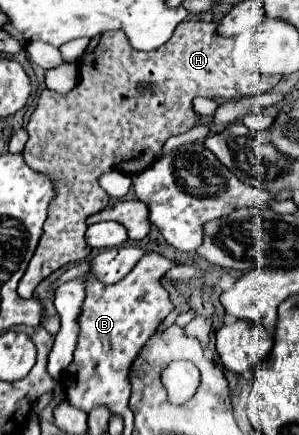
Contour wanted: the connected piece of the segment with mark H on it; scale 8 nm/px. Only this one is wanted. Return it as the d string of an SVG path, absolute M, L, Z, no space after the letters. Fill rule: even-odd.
M183 20L171 40L161 48L149 52L137 52L131 48L129 38L121 30L105 32L97 50L81 64L81 80L69 94L55 94L53 90L43 90L39 104L27 124L29 142L23 150L25 162L41 174L47 174L55 182L55 198L49 204L49 218L45 222L45 232L39 240L35 256L29 262L25 276L19 282L17 294L21 298L31 298L33 290L43 282L49 274L63 268L65 264L85 260L91 254L91 246L85 242L87 218L95 212L101 212L109 204L109 194L101 188L97 178L103 172L119 170L125 174L137 174L151 166L165 144L167 138L183 134L191 130L199 116L193 112L191 102L197 96L205 98L223 98L223 100L239 100L245 96L259 96L275 88L283 76L265 76L259 74L259 80L239 78L241 72L231 68L229 54L233 48L233 38L217 36L217 22L201 22L201 20ZM151 82L151 92L141 92L139 84Z

